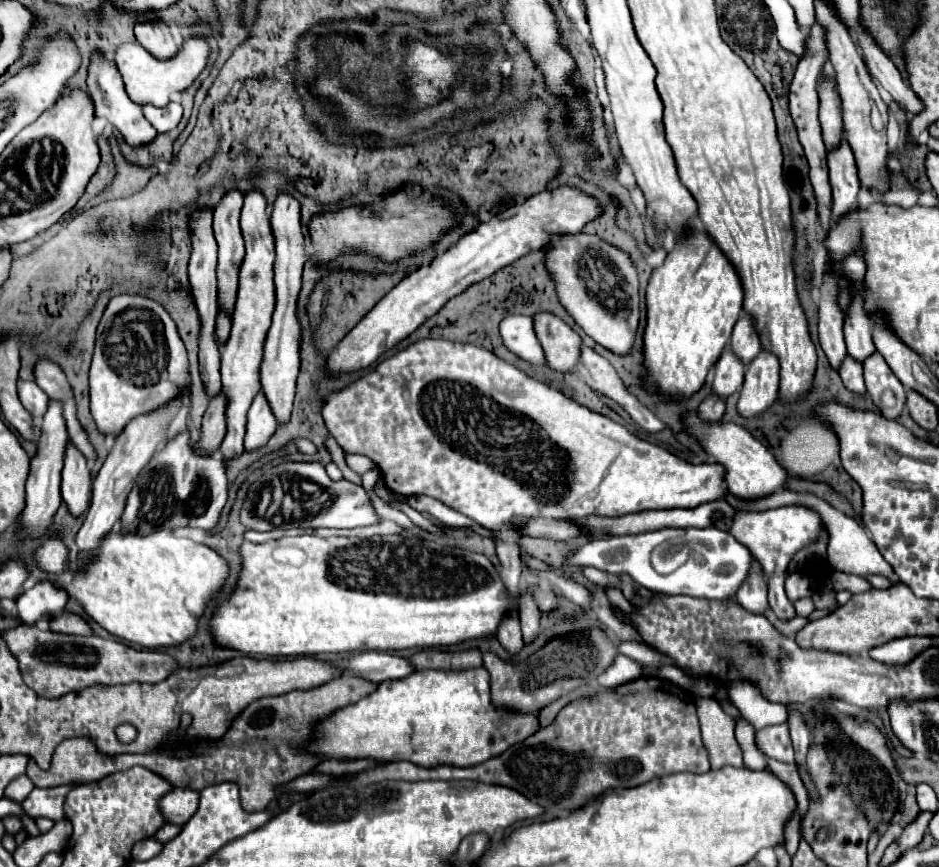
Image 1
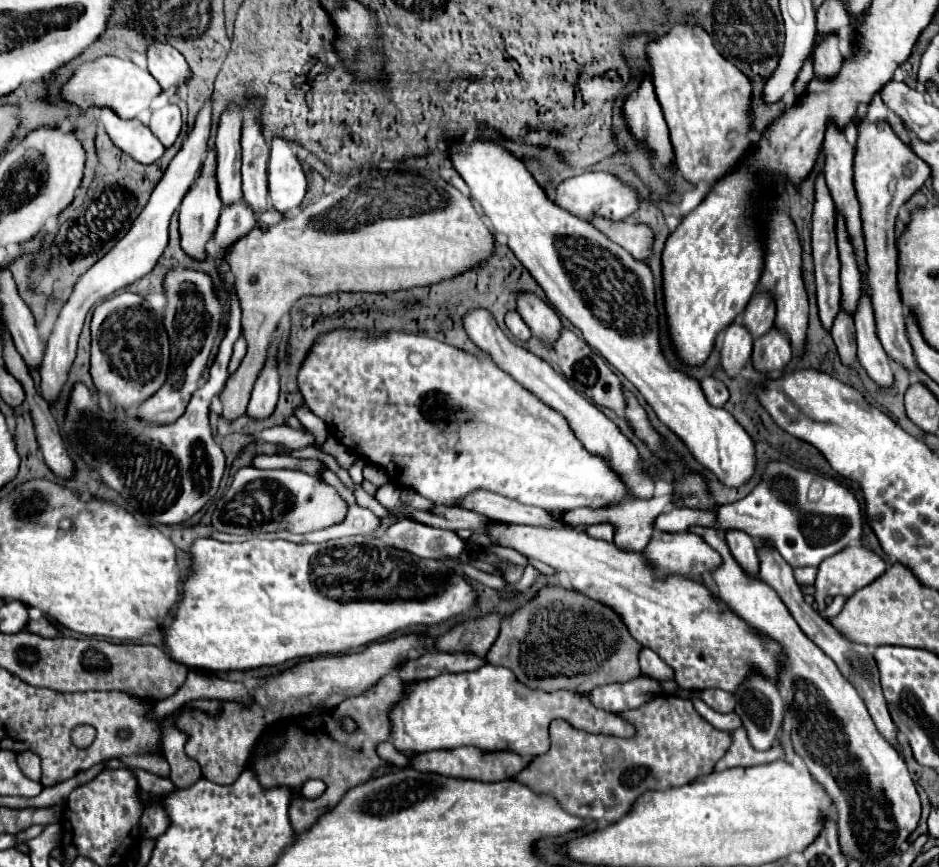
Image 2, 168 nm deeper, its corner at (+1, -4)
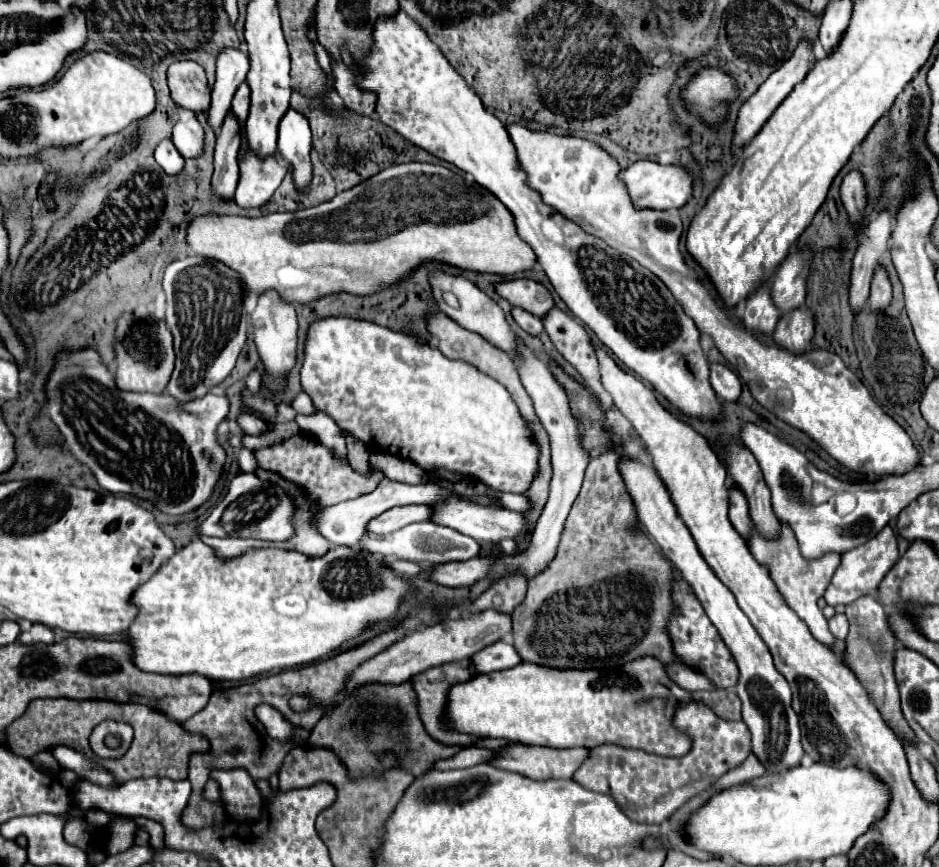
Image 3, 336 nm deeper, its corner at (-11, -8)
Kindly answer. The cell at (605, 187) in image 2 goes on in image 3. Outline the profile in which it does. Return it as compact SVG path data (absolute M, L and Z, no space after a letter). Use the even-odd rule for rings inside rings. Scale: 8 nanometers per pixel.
M636 161L632 167L624 169L620 173L620 179L624 179L630 197L636 207L654 207L654 209L672 209L672 207L684 207L688 199L692 197L692 185L694 177L686 167L680 165L660 165L654 161Z

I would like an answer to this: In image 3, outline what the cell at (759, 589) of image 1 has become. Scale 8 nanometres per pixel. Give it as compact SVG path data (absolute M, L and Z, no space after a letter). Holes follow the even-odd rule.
M734 485L730 487L730 507L728 507L728 517L734 525L734 529L742 535L748 537L752 531L752 521L750 521L750 513L748 513L748 501L744 497L744 493Z

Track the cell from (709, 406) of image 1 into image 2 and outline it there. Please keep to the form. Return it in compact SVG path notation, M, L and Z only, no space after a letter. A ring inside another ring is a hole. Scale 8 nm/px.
M704 377L700 381L700 385L702 385L702 391L712 407L724 407L730 393L722 381L718 381L716 377Z

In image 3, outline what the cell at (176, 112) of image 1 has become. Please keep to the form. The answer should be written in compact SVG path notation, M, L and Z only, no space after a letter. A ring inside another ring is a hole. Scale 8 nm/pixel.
M188 113L174 125L172 143L184 159L196 159L204 153L204 129L196 115Z

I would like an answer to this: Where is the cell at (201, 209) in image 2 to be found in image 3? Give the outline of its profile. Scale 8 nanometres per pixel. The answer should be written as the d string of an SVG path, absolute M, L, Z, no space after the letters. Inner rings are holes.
M230 115L222 123L222 131L216 137L216 151L214 151L214 177L212 187L214 191L228 199L234 195L238 185L238 151L242 143L242 131L236 115Z

